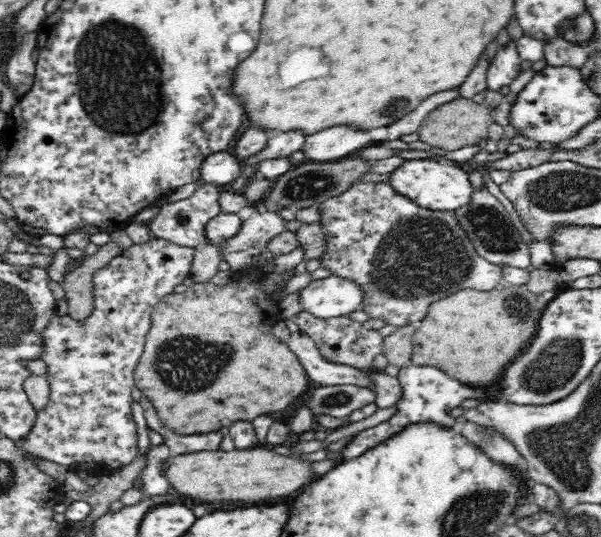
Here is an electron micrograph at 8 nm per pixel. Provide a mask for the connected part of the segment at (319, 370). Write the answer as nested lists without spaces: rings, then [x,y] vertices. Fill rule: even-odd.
[[[292,334],[288,345],[314,386],[354,384],[373,390],[369,378],[365,375],[366,370],[330,362],[326,357],[322,357],[318,346],[306,334]]]

